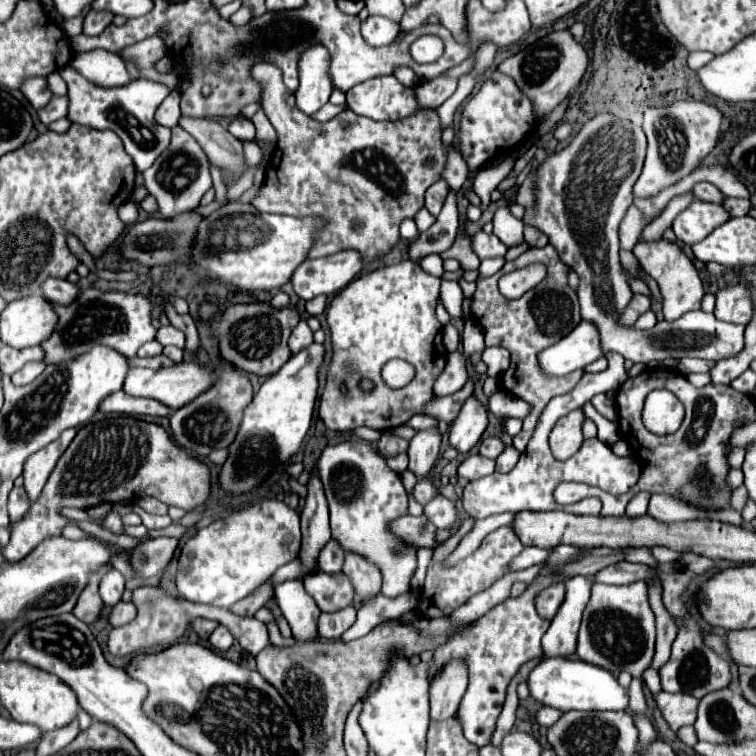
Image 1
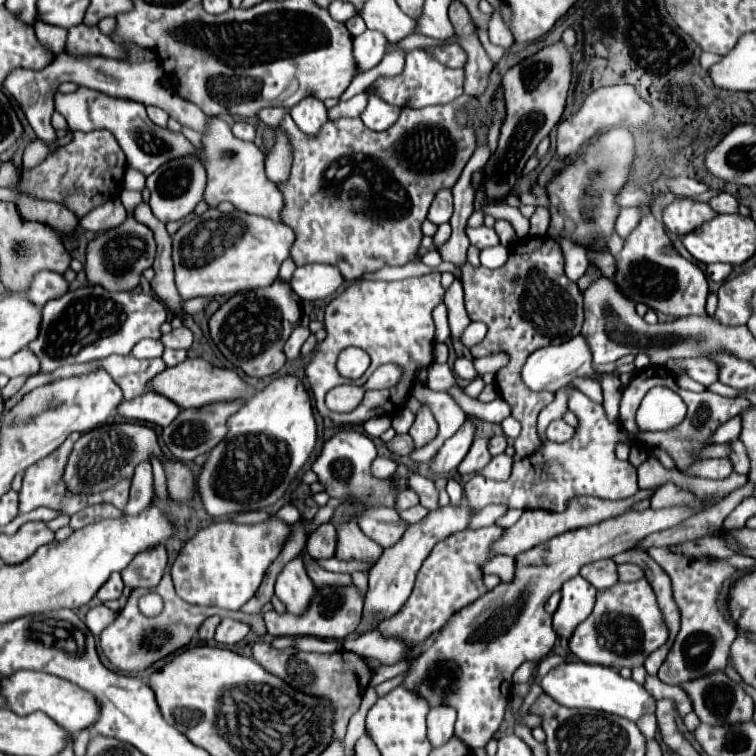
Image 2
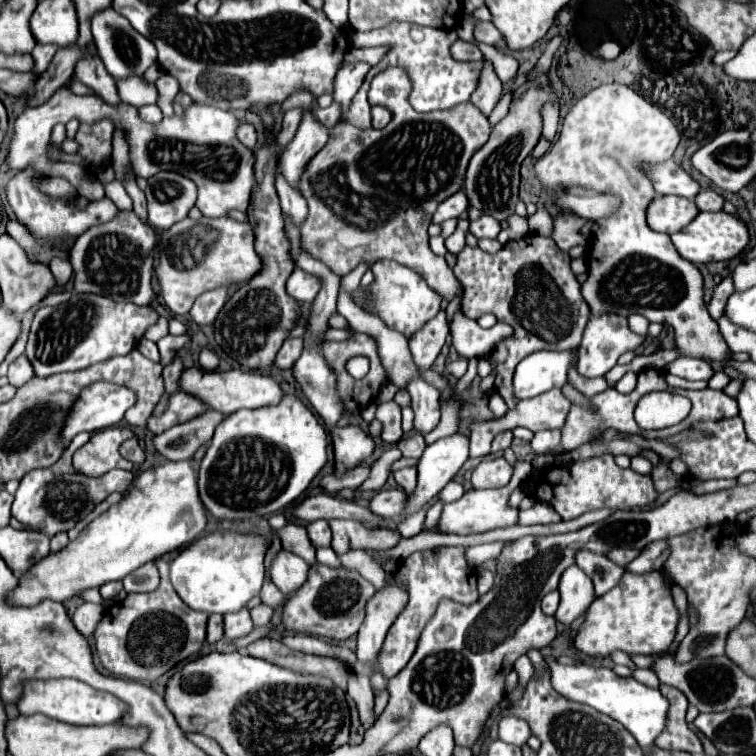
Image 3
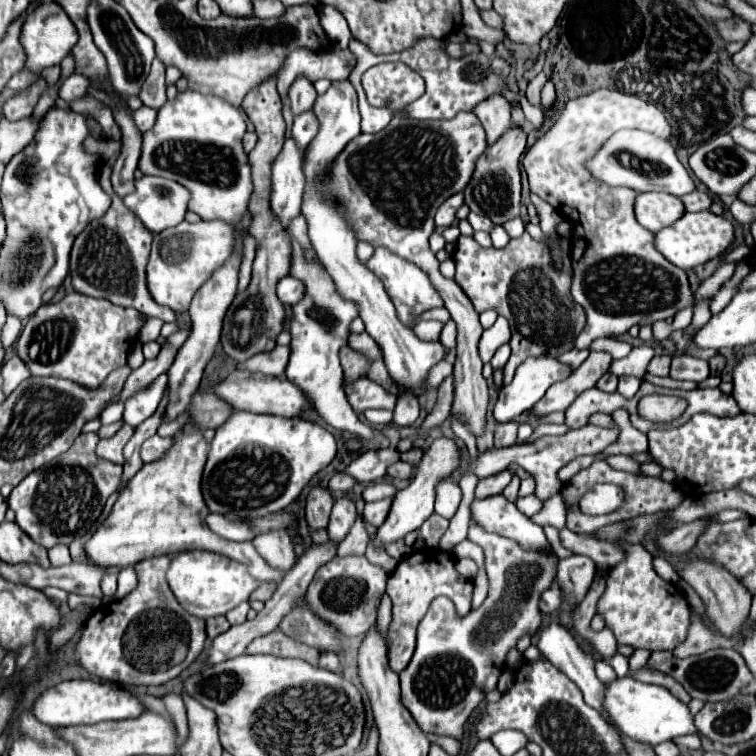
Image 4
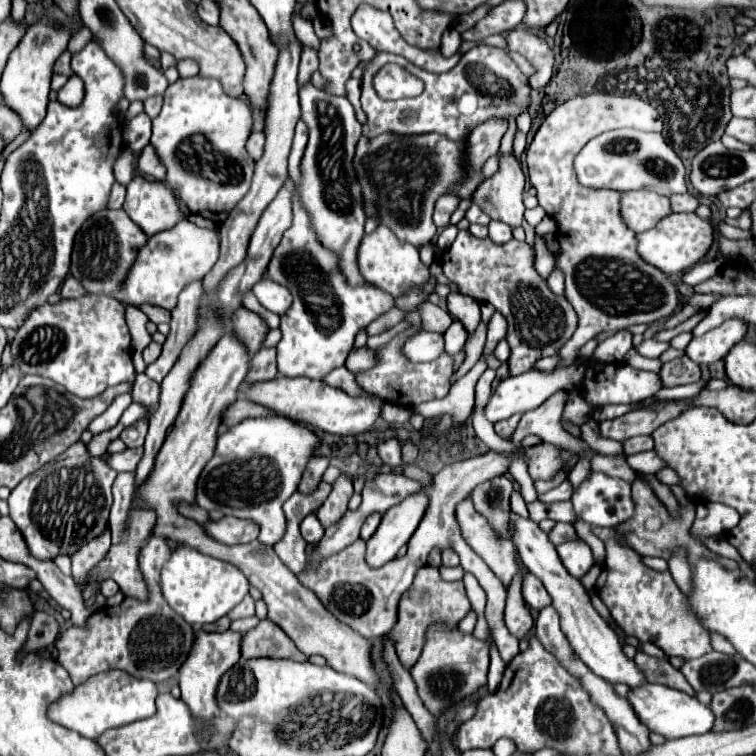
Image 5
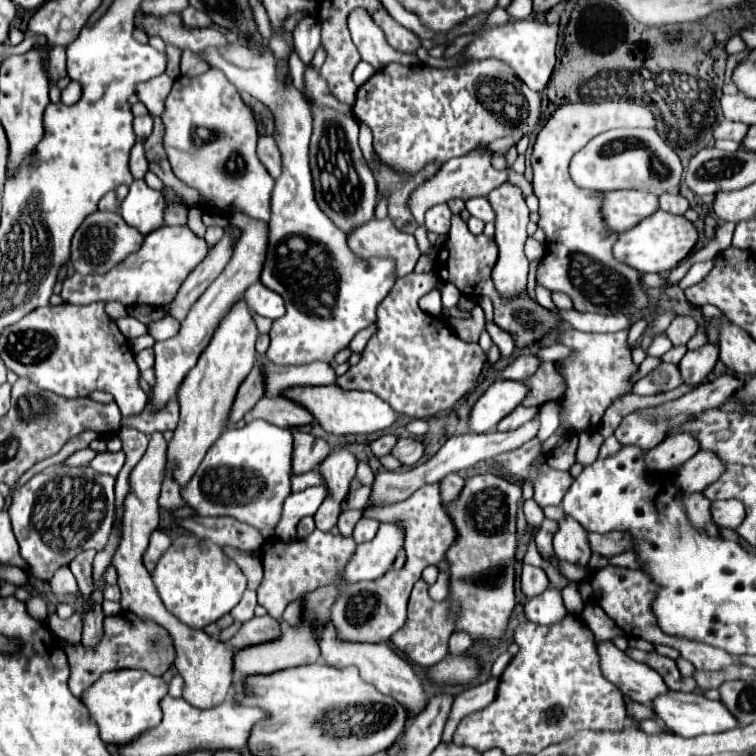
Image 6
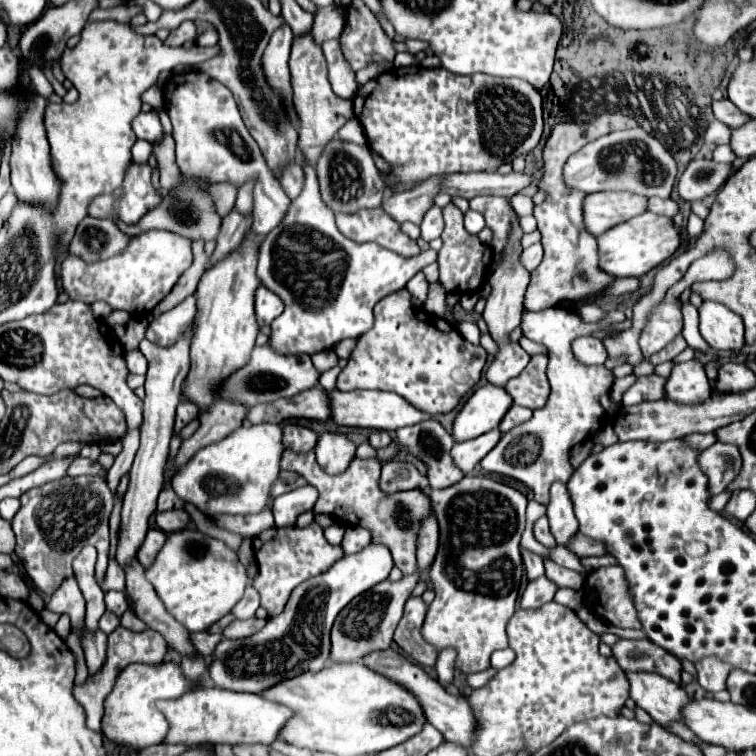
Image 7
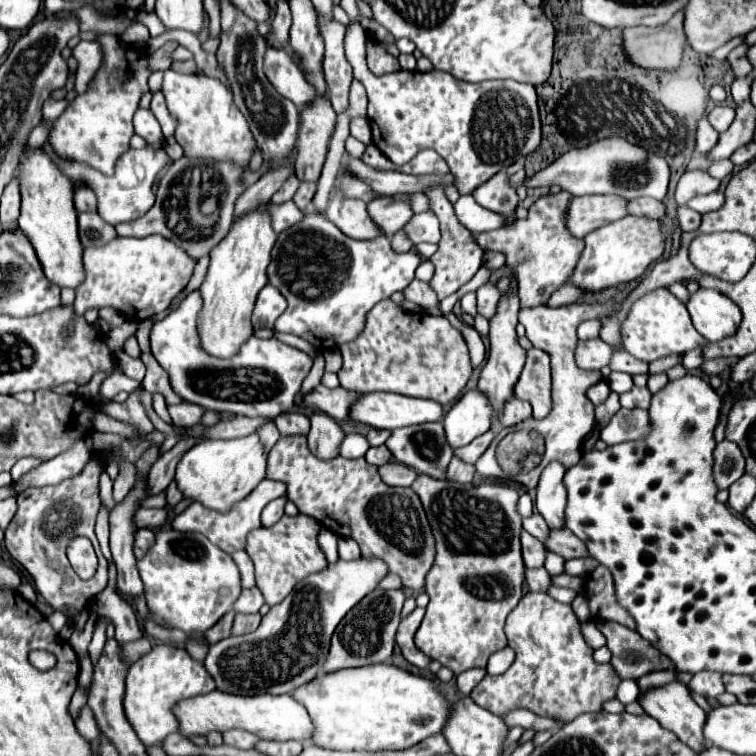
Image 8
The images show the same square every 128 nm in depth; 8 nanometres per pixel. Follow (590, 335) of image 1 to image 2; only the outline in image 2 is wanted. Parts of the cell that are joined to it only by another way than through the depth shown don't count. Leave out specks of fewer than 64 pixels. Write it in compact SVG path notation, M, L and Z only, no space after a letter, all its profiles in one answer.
M578 334L578 336L574 336L572 340L568 340L564 344L536 350L524 364L522 380L528 384L528 388L534 388L536 392L540 392L540 390L556 392L562 386L566 386L572 378L593 377L595 374L597 372L592 366L592 352L588 348L588 342L582 334Z

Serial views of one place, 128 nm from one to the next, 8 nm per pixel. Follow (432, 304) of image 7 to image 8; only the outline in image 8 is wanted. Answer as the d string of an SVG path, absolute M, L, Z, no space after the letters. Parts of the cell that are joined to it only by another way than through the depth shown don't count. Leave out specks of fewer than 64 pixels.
M452 312L450 314L446 314L446 318L464 334L464 340L466 340L466 344L468 344L468 350L470 350L470 358L472 358L472 366L476 368L476 366L480 366L482 364L482 360L484 360L484 344L482 344L482 338L478 336L478 332L472 328L472 326L468 326L466 322L460 322Z

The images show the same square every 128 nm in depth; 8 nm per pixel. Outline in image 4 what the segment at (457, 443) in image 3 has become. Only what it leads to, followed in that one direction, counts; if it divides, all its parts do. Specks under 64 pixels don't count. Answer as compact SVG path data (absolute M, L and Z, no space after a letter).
M436 438L424 452L424 458L420 460L414 478L410 480L410 484L404 490L398 490L392 502L392 510L386 518L386 522L378 528L378 536L376 536L376 546L384 548L384 542L392 542L398 538L404 538L408 532L418 530L422 526L422 522L434 512L434 498L436 498L436 486L448 478L456 468L460 466L460 446L456 444L456 440L452 438Z

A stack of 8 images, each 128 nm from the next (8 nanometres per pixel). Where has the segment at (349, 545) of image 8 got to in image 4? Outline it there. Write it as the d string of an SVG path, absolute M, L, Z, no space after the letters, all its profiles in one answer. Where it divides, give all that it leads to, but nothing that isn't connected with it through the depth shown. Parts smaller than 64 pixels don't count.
M386 498L386 500L376 500L376 502L368 502L366 508L364 508L364 516L370 524L374 526L382 526L388 512L390 512L390 506L392 506L392 498Z

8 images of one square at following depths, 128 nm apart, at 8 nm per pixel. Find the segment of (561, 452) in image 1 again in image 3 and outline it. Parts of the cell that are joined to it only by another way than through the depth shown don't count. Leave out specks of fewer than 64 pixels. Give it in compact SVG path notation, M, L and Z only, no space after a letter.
M542 430L534 434L532 450L534 454L540 454L550 448L558 448L558 444L560 444L560 430Z

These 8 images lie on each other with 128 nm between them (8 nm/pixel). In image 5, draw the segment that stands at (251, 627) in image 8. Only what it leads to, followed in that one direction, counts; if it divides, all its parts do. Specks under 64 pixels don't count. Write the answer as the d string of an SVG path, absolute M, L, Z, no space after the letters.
M260 620L260 624L244 634L242 640L242 658L292 658L292 660L308 660L292 640L284 634L282 628L276 628L270 620Z

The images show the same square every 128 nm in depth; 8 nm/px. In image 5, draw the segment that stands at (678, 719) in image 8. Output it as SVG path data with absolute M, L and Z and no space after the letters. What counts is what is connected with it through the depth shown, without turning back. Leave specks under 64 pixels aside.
M510 512L508 534L510 534L510 540L514 542L514 546L518 548L522 562L528 566L528 570L534 576L538 576L542 580L548 594L552 596L552 606L556 608L556 612L560 616L562 632L566 634L568 642L572 644L572 650L580 656L580 660L584 660L584 664L588 664L588 668L592 668L592 672L596 672L598 676L604 676L604 680L608 680L612 684L624 682L624 684L636 688L638 684L646 682L644 676L640 676L636 664L624 656L616 632L594 610L590 596L588 596L586 588L582 586L582 582L576 580L574 576L570 576L568 570L562 566L562 560L558 558L554 544L548 542L548 534L542 532L540 526L536 522L532 522L530 518L522 518L520 514L514 514L514 512Z

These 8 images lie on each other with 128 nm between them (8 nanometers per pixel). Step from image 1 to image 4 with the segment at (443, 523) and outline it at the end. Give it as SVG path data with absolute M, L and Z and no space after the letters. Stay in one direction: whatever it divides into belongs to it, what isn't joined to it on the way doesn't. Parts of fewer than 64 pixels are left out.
M396 462L396 464L392 464L388 468L388 474L394 476L394 478L400 478L400 480L410 480L412 472L414 472L414 468L410 464L406 464L406 462Z

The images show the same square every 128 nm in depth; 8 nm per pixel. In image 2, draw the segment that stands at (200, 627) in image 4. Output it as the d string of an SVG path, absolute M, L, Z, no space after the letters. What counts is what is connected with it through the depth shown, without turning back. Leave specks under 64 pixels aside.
M166 572L160 580L160 584L156 588L152 588L152 592L158 592L164 600L164 610L156 616L156 618L146 618L140 610L138 610L138 598L148 594L148 588L134 588L126 608L120 612L120 616L100 634L100 646L106 654L106 658L122 672L132 672L132 670L144 670L150 664L154 664L156 660L170 656L172 652L176 652L178 648L186 646L194 634L198 632L200 624L208 618L208 616L232 616L234 620L240 620L242 624L250 626L252 632L256 632L258 636L266 636L266 626L260 614L244 614L244 612L224 612L220 608L204 608L204 606L194 606L188 604L184 600L180 600L180 596L176 594L174 586L172 586L172 578Z

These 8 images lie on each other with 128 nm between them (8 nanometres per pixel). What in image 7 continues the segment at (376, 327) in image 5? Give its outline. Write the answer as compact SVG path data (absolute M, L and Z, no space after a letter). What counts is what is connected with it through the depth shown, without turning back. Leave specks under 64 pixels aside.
M345 339L334 347L334 351L339 358L348 359L355 348L356 343L357 339Z

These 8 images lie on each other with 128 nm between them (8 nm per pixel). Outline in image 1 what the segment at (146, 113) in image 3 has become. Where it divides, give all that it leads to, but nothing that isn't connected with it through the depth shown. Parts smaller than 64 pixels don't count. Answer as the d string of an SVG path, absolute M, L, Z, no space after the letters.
M172 90L172 94L158 106L156 110L156 122L168 128L174 128L180 120L180 92Z

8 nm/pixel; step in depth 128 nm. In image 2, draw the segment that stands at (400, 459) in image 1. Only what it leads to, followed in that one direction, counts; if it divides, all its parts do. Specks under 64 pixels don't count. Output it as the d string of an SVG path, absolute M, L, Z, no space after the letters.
M376 458L372 462L372 474L380 476L380 478L392 476L396 472L396 468L398 468L398 464L394 460L390 460L390 458Z

